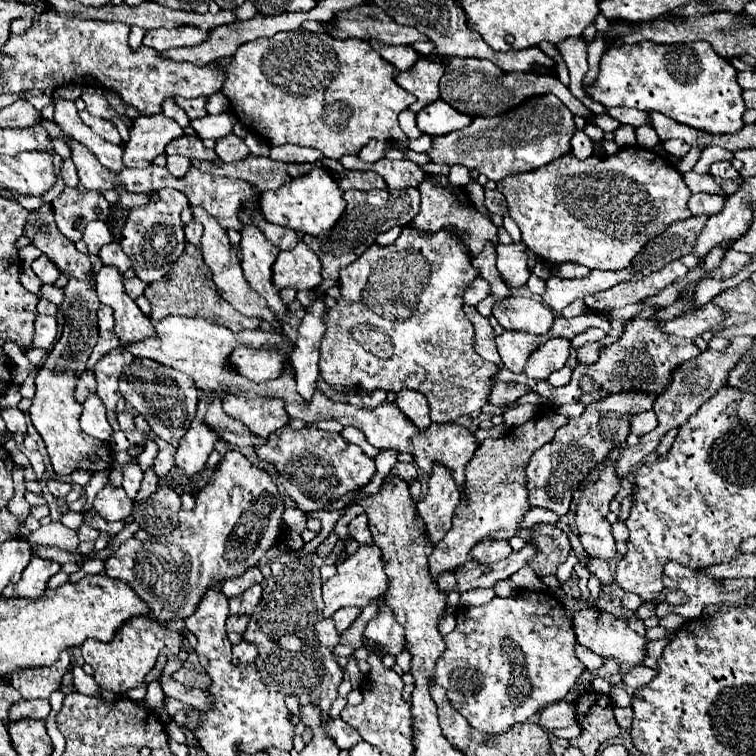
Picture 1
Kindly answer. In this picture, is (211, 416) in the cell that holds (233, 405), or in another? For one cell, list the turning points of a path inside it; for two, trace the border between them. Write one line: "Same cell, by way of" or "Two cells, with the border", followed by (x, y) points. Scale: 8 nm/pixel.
Two cells, with the border (222, 400), (224, 411), (230, 417), (240, 420), (250, 429), (251, 434), (266, 439)

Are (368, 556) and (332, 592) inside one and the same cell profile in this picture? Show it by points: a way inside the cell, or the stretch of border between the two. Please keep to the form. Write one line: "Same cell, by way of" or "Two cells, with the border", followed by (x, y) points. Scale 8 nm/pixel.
Same cell, by way of (353, 573)

